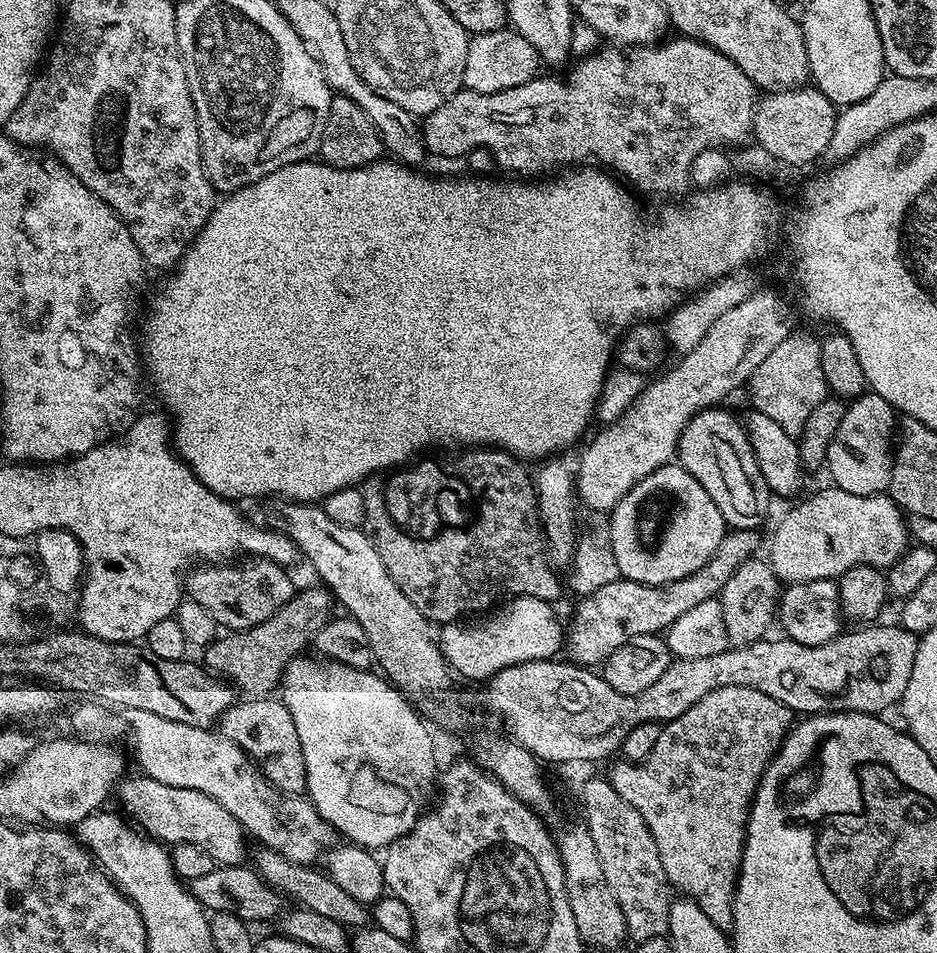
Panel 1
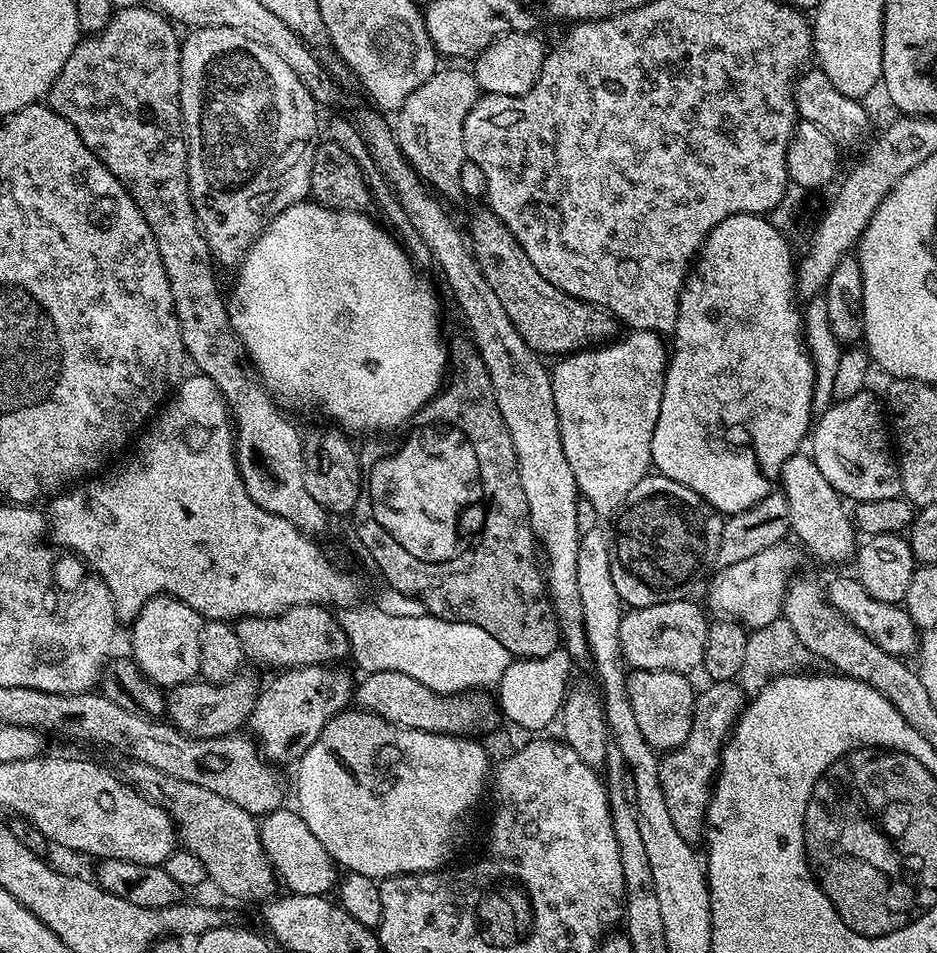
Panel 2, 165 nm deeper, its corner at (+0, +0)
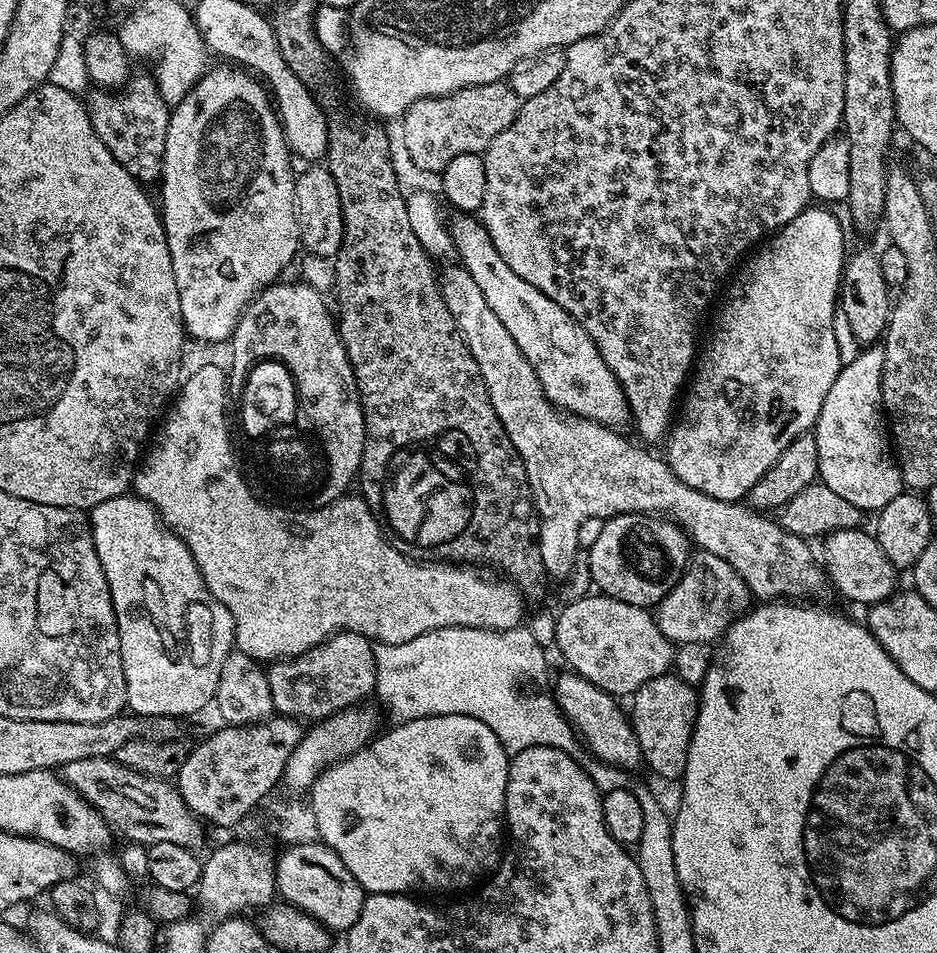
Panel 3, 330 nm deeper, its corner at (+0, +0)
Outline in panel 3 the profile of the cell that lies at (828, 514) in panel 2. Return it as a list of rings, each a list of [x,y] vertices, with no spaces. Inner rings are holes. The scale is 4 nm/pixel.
[[[859,527],[829,532],[822,540],[822,560],[831,587],[833,584],[846,599],[853,600],[856,604],[871,606],[890,598],[897,591],[898,570],[886,558],[886,554],[882,554],[882,546],[878,546],[875,535],[871,531],[864,531],[863,527]]]

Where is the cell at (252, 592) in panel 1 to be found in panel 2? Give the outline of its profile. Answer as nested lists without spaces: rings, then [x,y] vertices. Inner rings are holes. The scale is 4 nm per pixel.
[[[303,604],[294,606],[278,616],[241,616],[234,624],[238,634],[238,642],[242,642],[242,650],[249,661],[256,664],[265,664],[272,670],[287,670],[301,668],[311,664],[330,664],[344,662],[349,659],[348,639],[346,630],[342,630],[337,613],[329,610],[322,604]]]

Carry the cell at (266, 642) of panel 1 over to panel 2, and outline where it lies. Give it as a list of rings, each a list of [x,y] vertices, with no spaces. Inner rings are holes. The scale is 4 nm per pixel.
[[[238,674],[225,684],[209,684],[203,678],[189,680],[171,689],[166,696],[166,716],[172,724],[188,736],[214,738],[239,733],[247,725],[258,695],[258,683],[252,676]]]

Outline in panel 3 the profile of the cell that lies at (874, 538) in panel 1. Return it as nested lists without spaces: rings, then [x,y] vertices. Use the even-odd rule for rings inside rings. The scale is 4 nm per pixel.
[[[697,551],[689,559],[680,581],[662,598],[654,615],[656,624],[673,645],[719,641],[724,631],[743,616],[750,607],[750,593],[746,582],[736,573],[734,566],[709,552]]]

